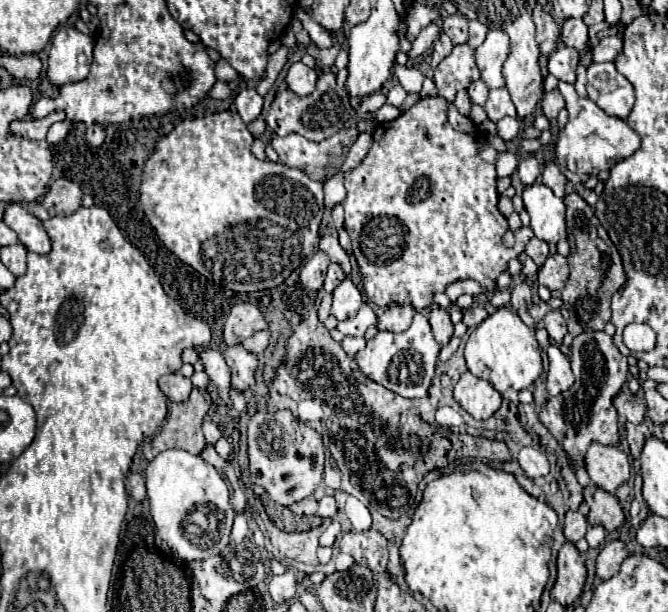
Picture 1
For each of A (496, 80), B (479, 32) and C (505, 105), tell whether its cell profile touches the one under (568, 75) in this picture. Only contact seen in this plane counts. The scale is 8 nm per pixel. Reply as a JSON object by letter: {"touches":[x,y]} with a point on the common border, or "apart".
{"A":"apart","B":"apart","C":"apart"}

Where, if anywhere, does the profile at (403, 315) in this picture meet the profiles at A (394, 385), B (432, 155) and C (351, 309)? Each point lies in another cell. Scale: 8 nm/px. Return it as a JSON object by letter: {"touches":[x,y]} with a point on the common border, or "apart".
{"A":{"touches":[401,331]},"B":{"touches":[404,304]},"C":"apart"}

